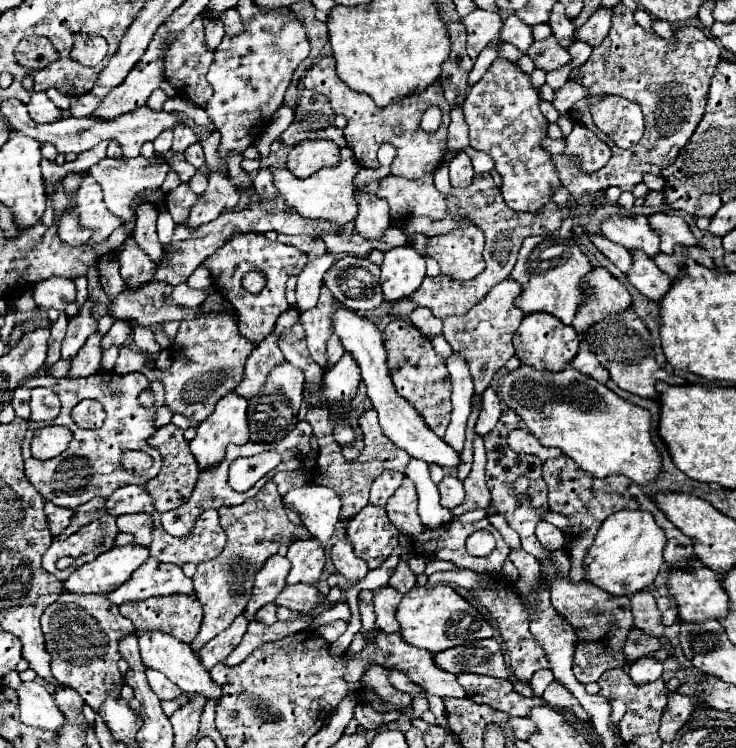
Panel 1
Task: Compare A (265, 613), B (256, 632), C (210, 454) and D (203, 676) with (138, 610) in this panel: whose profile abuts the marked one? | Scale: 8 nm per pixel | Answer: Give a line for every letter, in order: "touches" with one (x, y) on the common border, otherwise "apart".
A: apart
B: apart
C: apart
D: touches (167, 634)

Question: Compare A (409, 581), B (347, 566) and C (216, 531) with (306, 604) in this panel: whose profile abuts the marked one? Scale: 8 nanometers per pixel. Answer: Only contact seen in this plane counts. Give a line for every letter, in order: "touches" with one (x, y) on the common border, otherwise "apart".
A: apart
B: apart
C: apart

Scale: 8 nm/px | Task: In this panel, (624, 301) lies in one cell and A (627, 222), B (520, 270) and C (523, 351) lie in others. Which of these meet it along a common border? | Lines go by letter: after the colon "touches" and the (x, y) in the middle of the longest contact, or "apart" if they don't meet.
A: apart
B: touches (589, 299)
C: touches (576, 330)

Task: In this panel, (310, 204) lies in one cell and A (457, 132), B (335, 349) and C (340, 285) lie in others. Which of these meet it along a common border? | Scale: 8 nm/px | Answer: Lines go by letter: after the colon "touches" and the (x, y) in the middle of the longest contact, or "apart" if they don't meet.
A: apart
B: apart
C: apart

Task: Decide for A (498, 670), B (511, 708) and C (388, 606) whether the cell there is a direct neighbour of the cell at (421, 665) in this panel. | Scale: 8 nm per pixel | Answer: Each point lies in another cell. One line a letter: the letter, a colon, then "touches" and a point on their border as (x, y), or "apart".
A: touches (439, 666)
B: touches (460, 685)
C: touches (389, 632)

